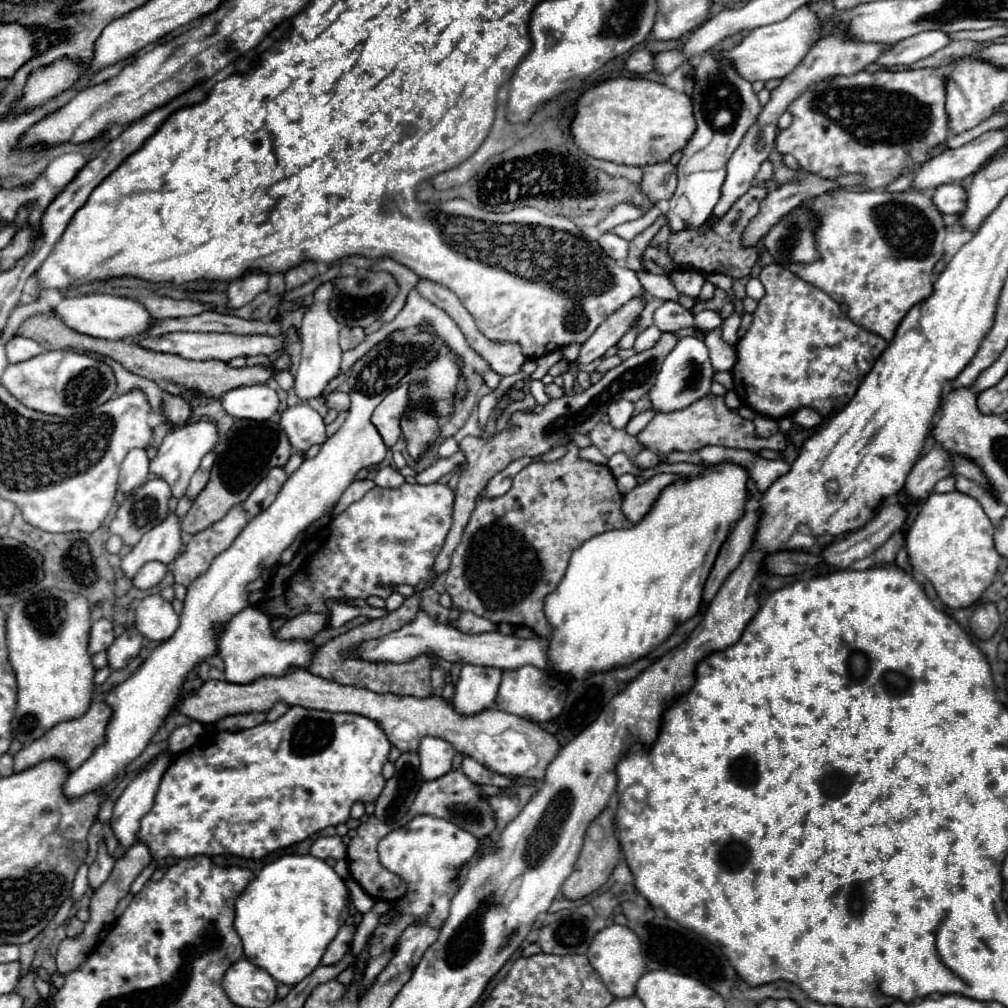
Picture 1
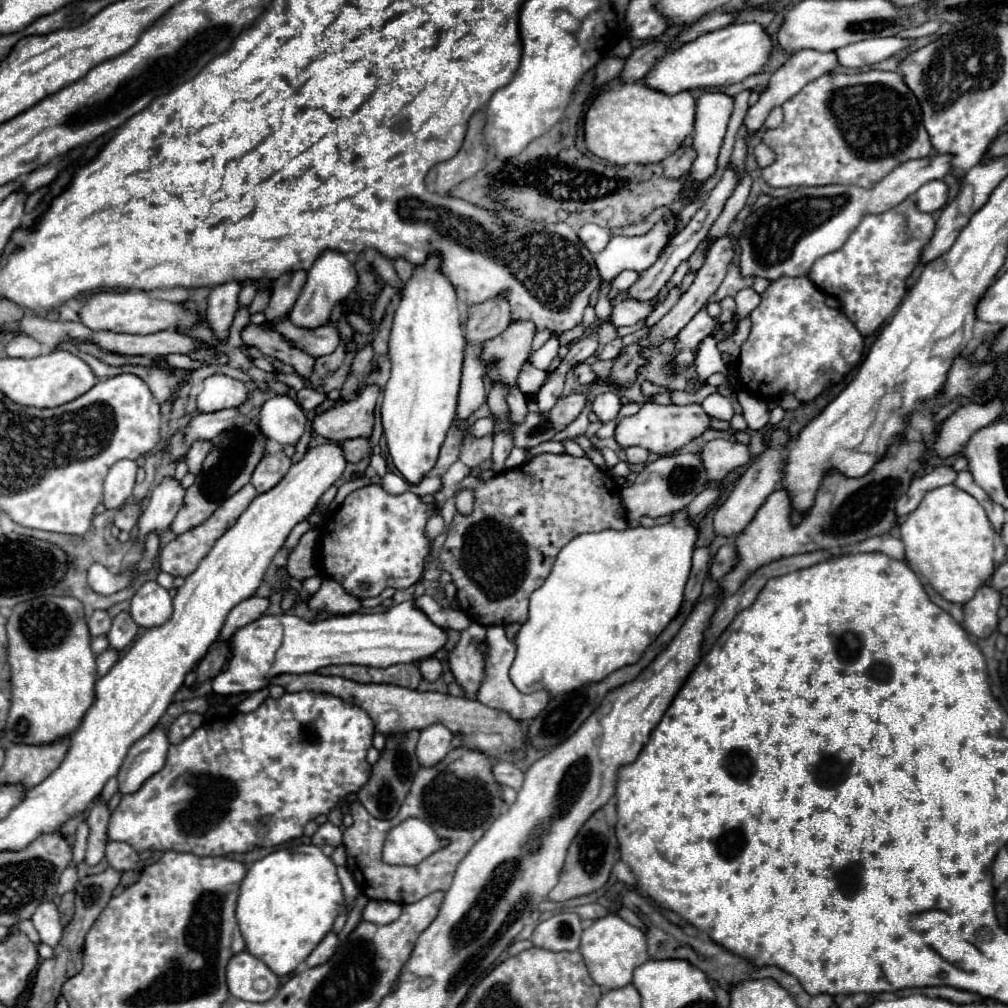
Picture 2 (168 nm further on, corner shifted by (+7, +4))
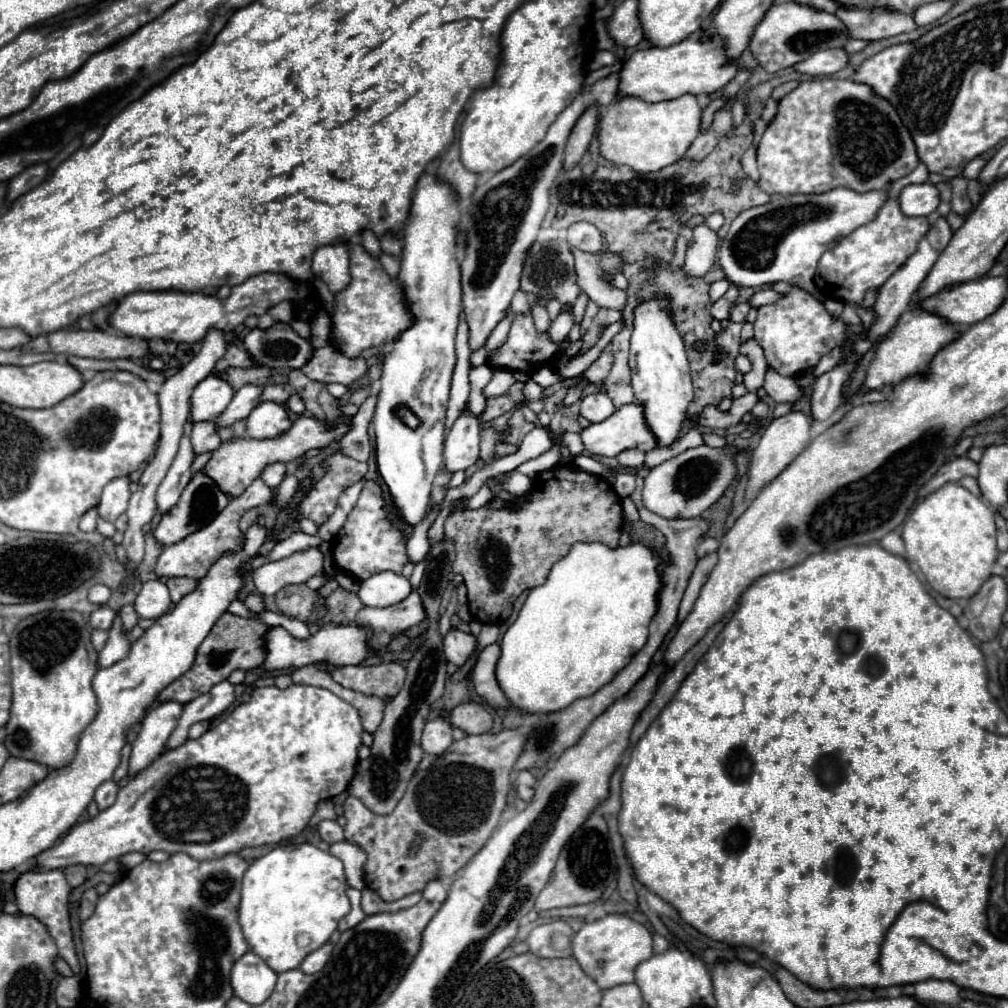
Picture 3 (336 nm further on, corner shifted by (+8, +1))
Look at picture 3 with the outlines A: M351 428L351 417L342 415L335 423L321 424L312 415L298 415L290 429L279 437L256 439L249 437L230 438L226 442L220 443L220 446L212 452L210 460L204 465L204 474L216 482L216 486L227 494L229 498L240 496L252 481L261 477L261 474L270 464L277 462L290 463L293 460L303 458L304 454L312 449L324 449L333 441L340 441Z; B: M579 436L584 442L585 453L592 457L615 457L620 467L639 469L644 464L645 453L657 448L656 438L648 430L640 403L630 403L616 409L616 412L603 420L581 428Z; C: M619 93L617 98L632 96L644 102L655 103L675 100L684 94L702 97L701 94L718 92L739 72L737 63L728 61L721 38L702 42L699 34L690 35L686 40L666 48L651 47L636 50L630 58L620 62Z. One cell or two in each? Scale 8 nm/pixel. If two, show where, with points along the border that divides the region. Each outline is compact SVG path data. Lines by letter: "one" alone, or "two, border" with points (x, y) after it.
A: one
B: two, border (644, 453), (640, 449), (629, 448), (620, 451), (614, 456)
C: one

